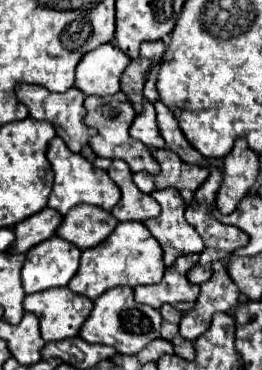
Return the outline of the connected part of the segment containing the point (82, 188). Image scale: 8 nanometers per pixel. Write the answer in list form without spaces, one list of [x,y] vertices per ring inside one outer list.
[[[53,137],[47,149],[47,159],[55,171],[55,185],[53,191],[49,195],[49,203],[47,207],[59,211],[61,215],[65,215],[71,207],[79,205],[79,203],[91,203],[91,205],[99,205],[105,211],[111,211],[111,207],[117,203],[117,199],[121,199],[121,191],[119,187],[109,179],[107,171],[97,169],[93,163],[89,163],[85,157],[81,157],[79,153],[71,153],[61,137]]]

